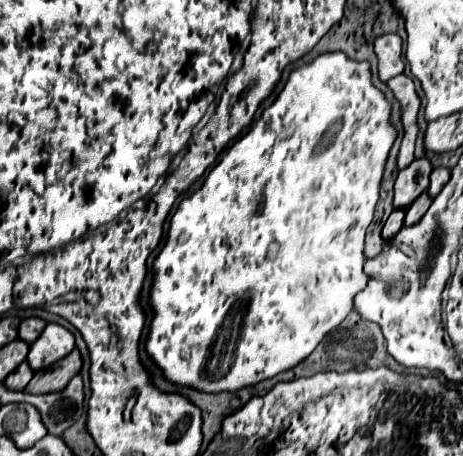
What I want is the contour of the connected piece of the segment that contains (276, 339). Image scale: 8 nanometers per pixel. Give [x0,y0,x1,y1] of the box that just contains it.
[144,52,398,394]

